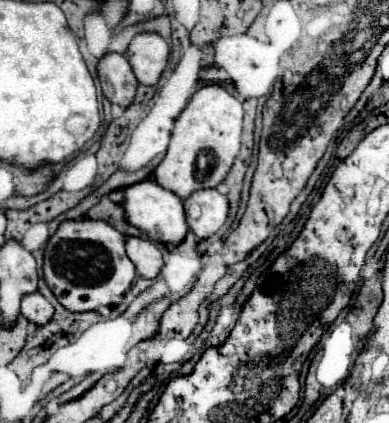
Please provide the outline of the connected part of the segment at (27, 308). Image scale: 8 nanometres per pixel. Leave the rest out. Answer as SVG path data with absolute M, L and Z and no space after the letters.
M32 293L32 295L24 295L20 303L20 311L34 325L44 325L50 321L54 307L40 293Z

